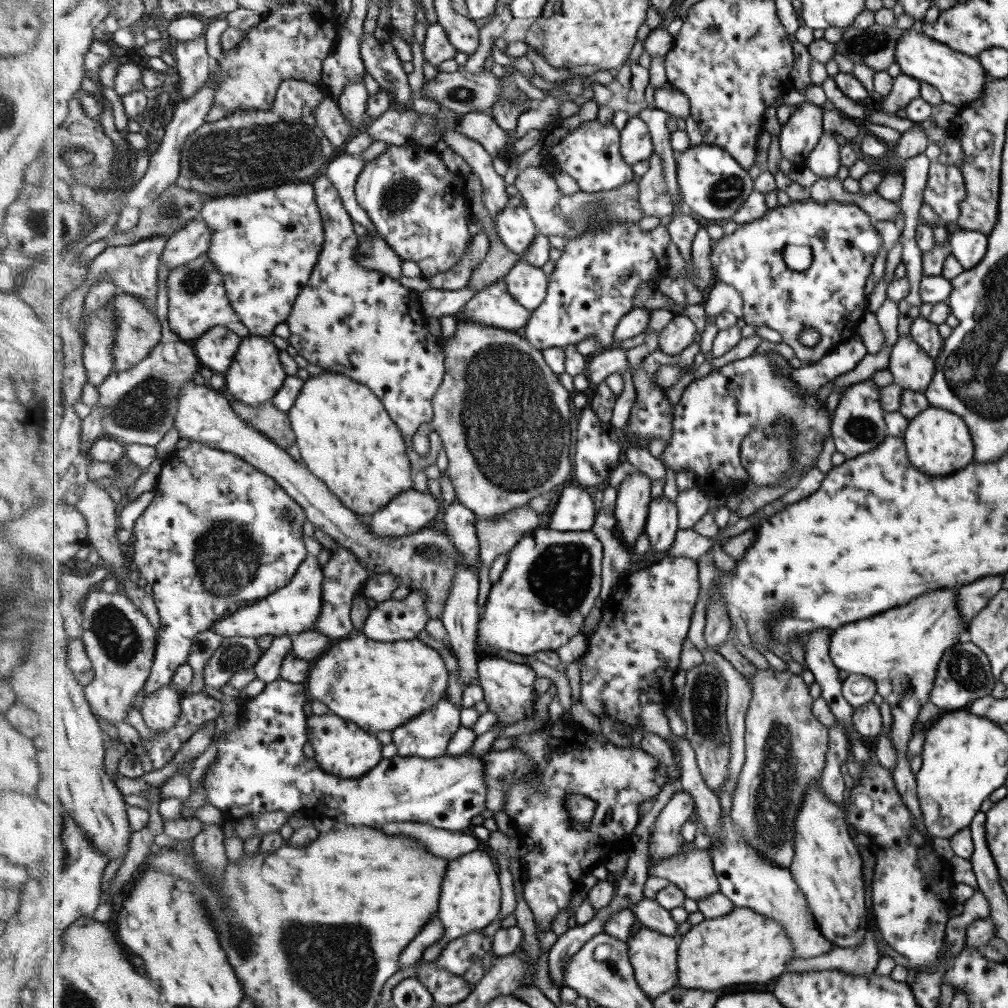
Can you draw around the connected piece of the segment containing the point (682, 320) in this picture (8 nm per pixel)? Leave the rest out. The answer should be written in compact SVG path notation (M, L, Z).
M675 315L658 335L659 348L675 356L681 354L688 346L693 344L697 334L697 326L691 318L684 315Z

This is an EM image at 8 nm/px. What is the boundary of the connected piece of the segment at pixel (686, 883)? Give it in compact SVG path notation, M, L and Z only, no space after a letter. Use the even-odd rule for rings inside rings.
M696 849L661 860L650 858L649 864L649 876L666 878L697 903L719 892L719 878L713 870L709 849Z

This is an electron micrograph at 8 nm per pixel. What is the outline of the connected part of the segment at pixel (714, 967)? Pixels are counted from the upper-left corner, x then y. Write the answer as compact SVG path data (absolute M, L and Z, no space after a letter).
M735 907L735 910L727 916L715 919L705 919L693 926L679 940L678 968L679 985L684 989L701 989L706 991L717 991L715 988L729 988L735 984L763 984L771 978L777 978L785 973L789 962L795 959L795 944L787 936L787 930L783 924L775 922L763 914L751 910L749 907Z

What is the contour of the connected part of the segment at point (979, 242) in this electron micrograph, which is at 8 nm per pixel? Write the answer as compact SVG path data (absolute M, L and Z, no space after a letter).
M961 229L959 232L949 234L948 249L962 269L969 270L983 258L986 240L987 237L979 232Z

